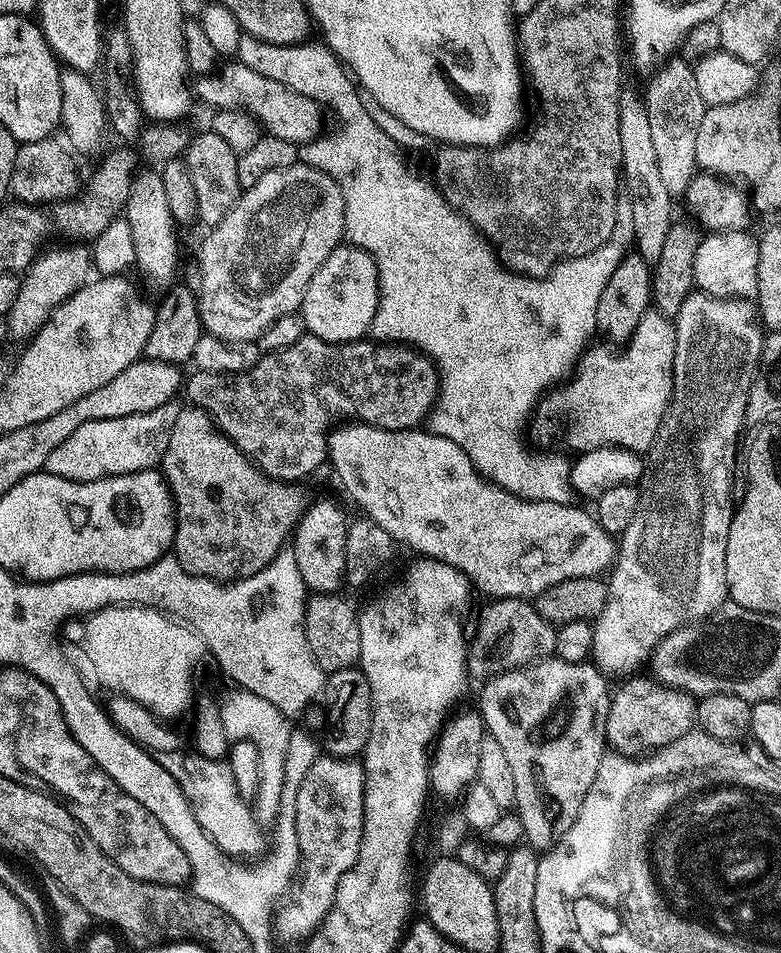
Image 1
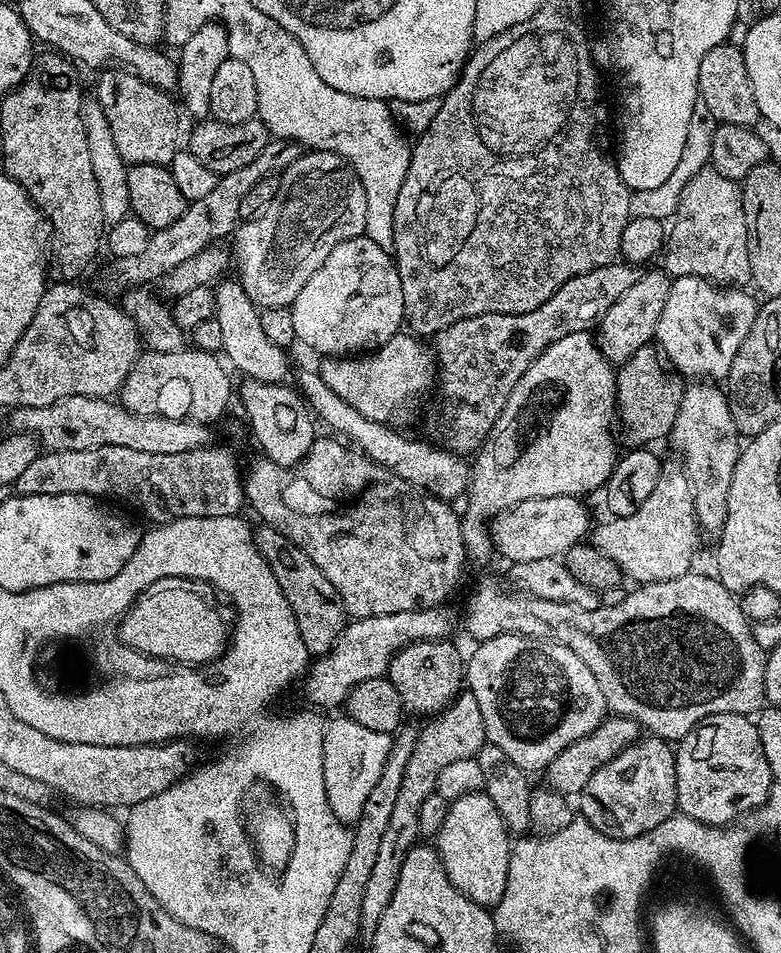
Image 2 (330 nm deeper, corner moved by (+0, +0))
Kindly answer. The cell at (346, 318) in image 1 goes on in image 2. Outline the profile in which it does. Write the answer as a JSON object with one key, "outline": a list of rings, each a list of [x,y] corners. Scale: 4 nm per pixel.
{"outline":[[[355,236],[349,240],[338,242],[338,246],[334,246],[334,250],[330,250],[330,255],[326,258],[326,262],[322,262],[322,266],[318,266],[318,270],[314,270],[314,274],[310,274],[310,282],[306,282],[306,286],[302,286],[302,290],[298,290],[298,298],[294,298],[294,302],[290,305],[294,314],[294,334],[297,341],[308,348],[313,348],[316,352],[321,352],[324,358],[348,358],[353,354],[367,354],[375,352],[386,342],[390,342],[390,338],[394,338],[401,331],[404,319],[404,303],[402,302],[402,282],[398,278],[398,270],[396,269],[395,259],[386,250],[382,250],[382,246],[378,246],[378,242],[374,242],[368,236]]]}

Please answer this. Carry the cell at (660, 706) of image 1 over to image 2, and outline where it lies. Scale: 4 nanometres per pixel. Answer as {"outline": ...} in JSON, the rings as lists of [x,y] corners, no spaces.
{"outline":[[[641,735],[590,777],[578,794],[579,800],[579,815],[608,836],[629,840],[654,830],[654,826],[666,822],[677,811],[673,745],[659,736]]]}

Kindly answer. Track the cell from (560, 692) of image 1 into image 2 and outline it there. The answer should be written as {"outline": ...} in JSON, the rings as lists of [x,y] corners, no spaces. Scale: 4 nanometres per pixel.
{"outline":[[[499,636],[481,640],[466,660],[466,688],[478,698],[482,710],[482,722],[486,726],[487,743],[503,750],[510,762],[514,762],[529,774],[539,773],[566,746],[586,738],[609,715],[608,703],[598,686],[598,678],[590,674],[586,662],[561,644],[535,640],[529,636]]]}

